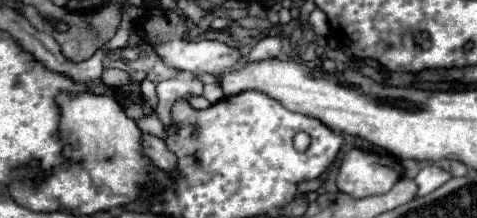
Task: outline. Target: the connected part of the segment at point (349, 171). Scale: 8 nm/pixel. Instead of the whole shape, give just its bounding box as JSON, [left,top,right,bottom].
[336,148,400,198]

